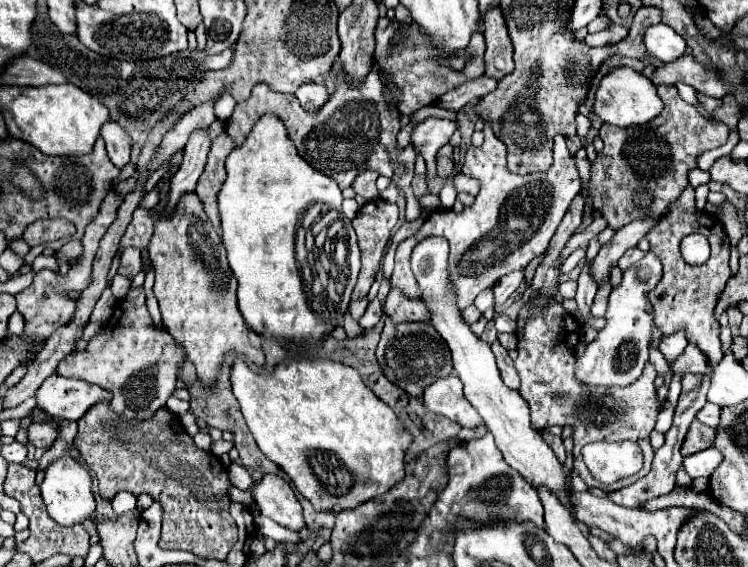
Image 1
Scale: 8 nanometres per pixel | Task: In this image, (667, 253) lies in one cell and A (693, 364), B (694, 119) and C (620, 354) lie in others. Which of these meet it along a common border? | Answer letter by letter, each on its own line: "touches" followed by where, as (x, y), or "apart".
A: touches (703, 351)
B: touches (674, 201)
C: touches (655, 286)

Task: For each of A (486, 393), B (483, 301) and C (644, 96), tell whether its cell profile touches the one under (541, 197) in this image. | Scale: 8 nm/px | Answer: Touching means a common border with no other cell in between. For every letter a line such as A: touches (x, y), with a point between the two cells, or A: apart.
A: touches (447, 264)
B: touches (481, 292)
C: apart

